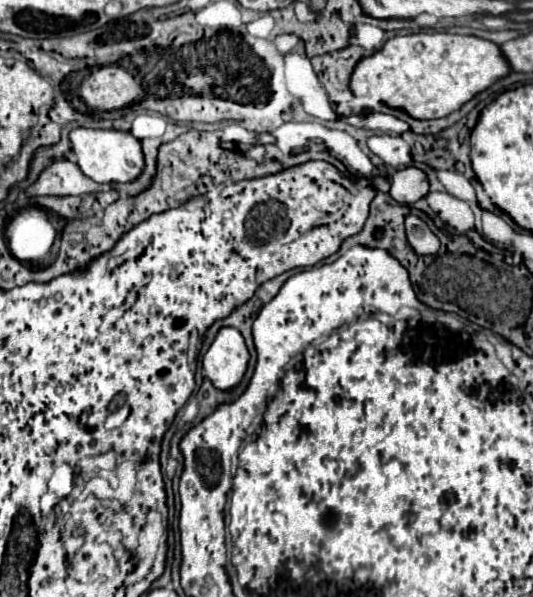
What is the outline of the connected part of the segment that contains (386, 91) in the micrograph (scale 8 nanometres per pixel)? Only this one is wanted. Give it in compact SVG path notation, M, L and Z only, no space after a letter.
M418 32L394 36L370 58L362 58L350 76L350 90L354 90L356 98L370 96L390 108L404 110L410 118L432 120L456 112L508 72L510 68L500 48L488 40L446 32Z

